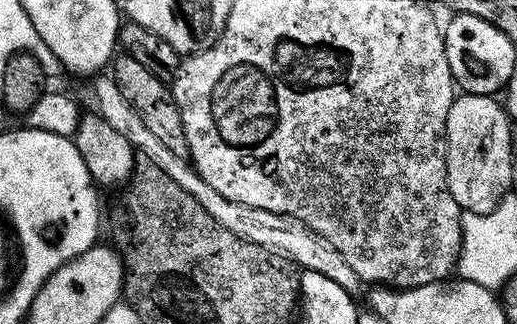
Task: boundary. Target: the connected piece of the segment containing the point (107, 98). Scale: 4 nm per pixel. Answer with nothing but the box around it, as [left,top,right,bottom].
[91,77,361,296]

